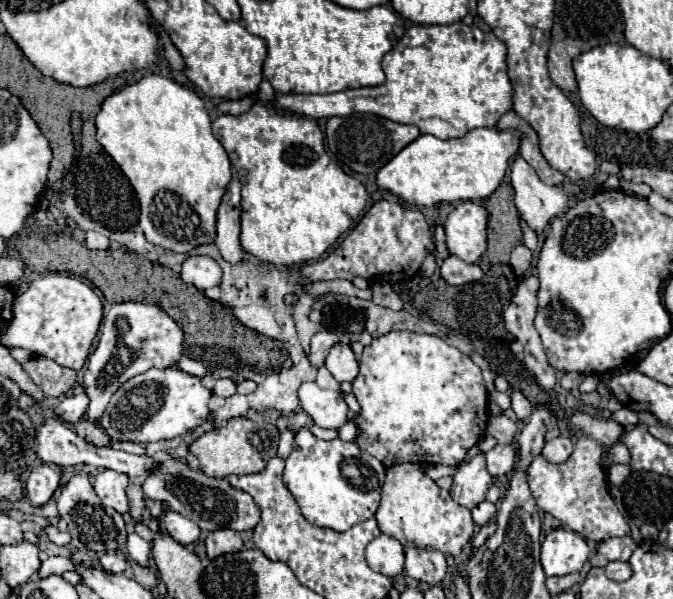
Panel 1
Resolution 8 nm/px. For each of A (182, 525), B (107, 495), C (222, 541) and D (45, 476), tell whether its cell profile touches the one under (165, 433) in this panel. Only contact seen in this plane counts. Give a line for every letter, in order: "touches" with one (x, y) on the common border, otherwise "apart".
A: apart
B: apart
C: apart
D: apart

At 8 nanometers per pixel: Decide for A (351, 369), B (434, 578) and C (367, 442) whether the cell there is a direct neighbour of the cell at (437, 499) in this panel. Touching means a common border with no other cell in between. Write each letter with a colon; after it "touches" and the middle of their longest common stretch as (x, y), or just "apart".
A: apart
B: touches (429, 549)
C: touches (403, 462)

